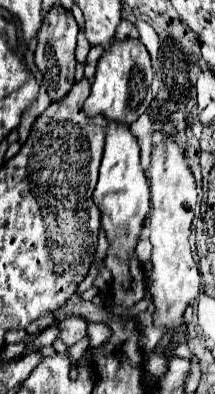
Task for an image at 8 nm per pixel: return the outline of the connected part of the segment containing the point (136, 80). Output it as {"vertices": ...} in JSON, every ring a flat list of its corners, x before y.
{"vertices":[[131,38,113,42,97,64,97,74,93,80,91,94,85,100,85,112,89,118,101,114,111,122,131,126,153,102,151,84,153,84,153,68,147,48,139,40]]}

